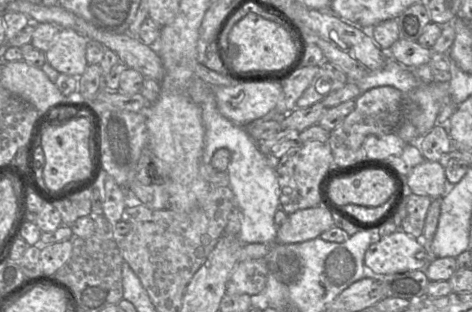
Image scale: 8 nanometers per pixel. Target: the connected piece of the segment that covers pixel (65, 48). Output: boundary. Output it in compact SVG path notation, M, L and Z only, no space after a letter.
M60 29L55 41L45 52L46 62L56 71L78 78L88 66L86 46L88 40L72 29Z

